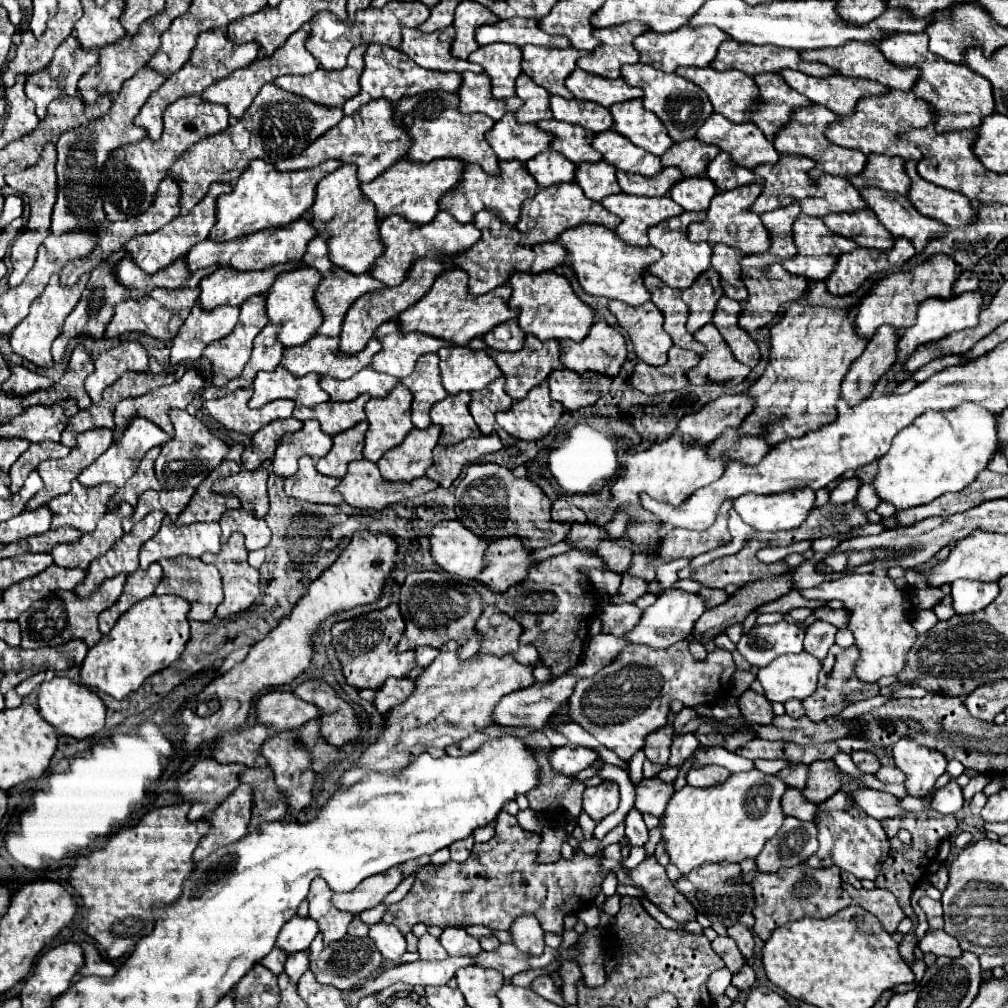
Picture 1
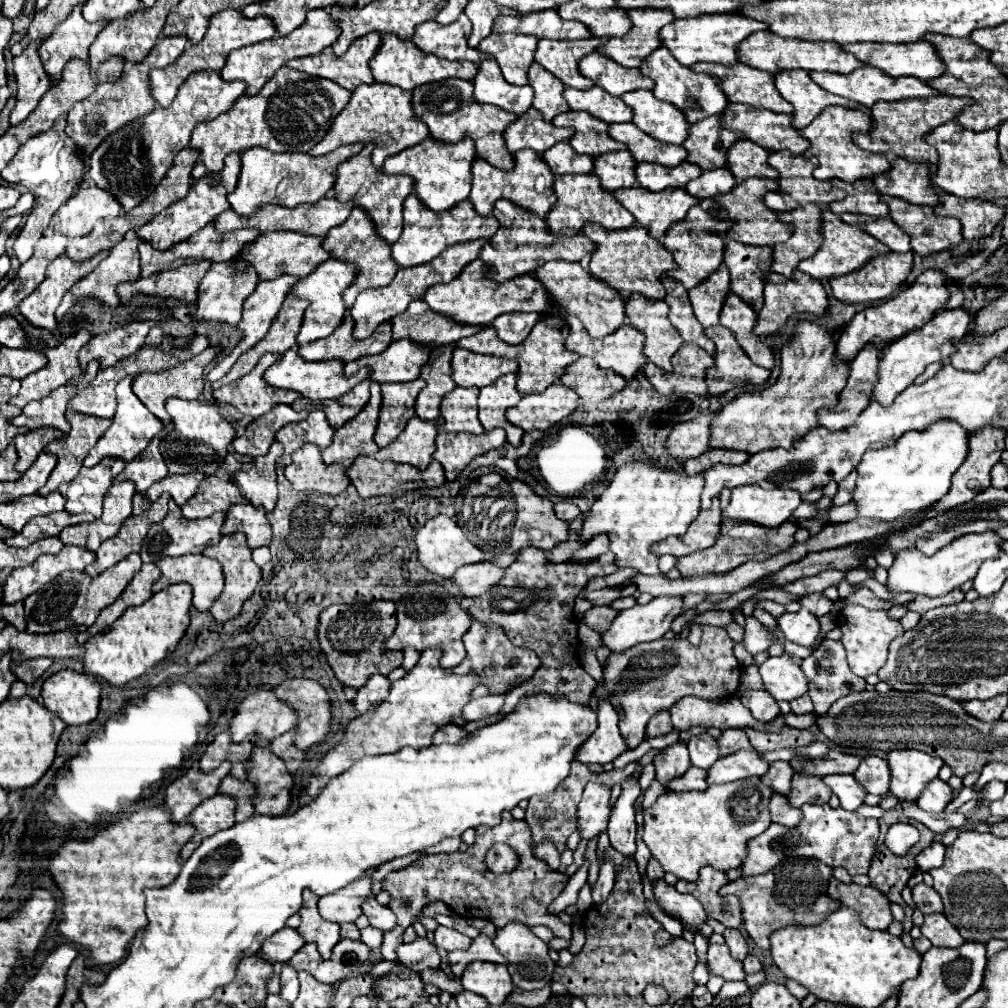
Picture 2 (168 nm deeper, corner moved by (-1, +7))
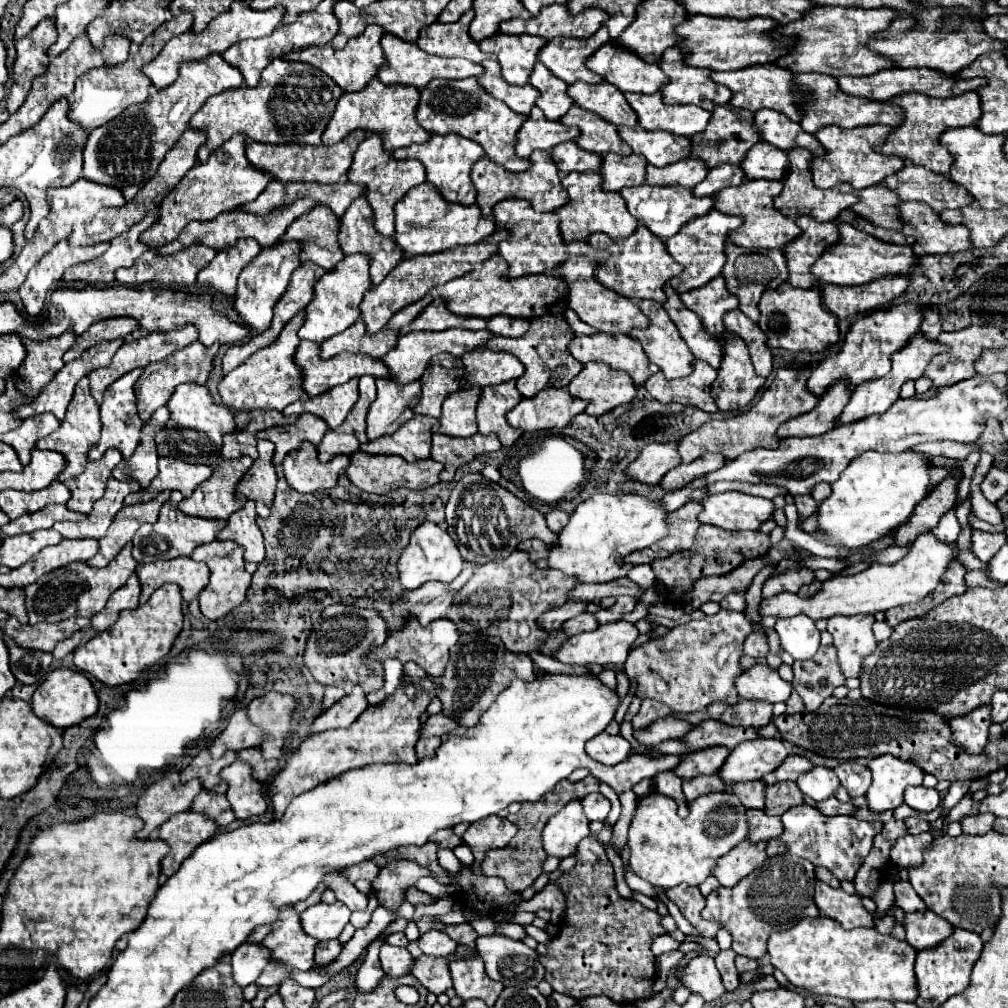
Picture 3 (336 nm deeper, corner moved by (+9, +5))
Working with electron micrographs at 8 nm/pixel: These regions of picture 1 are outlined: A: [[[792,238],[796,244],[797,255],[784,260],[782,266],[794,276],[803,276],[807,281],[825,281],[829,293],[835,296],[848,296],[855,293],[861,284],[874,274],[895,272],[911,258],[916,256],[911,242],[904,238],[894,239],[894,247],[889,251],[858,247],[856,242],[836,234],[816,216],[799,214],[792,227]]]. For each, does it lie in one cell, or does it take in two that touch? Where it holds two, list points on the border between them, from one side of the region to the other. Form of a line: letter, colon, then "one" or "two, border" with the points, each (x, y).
A: two, border (857, 247), (843, 253), (836, 260), (832, 272), (826, 280)

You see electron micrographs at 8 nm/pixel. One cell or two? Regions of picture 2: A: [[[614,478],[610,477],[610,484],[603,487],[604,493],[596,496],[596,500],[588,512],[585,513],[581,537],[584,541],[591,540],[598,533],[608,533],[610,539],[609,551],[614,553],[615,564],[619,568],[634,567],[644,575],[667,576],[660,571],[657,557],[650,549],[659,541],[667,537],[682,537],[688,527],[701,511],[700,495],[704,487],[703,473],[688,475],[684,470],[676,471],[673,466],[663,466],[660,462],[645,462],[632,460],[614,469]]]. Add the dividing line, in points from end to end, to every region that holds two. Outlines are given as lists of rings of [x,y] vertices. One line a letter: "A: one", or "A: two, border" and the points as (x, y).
A: one

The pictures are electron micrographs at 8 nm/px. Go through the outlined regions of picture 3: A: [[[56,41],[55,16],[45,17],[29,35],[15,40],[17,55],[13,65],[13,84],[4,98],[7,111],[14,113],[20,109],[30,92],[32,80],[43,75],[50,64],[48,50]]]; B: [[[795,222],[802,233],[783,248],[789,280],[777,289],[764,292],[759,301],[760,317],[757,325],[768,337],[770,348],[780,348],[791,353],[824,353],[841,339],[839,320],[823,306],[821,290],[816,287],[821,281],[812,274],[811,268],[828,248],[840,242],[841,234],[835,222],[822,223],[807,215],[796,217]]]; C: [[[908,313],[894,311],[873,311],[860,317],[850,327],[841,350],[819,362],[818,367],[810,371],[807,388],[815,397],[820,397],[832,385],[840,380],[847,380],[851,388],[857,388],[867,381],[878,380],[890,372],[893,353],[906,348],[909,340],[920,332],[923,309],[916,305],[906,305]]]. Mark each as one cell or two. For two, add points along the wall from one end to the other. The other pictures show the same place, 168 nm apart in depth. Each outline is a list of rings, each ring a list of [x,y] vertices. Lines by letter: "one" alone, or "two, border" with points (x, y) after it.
A: one
B: two, border (787, 282), (803, 288), (815, 287)
C: one

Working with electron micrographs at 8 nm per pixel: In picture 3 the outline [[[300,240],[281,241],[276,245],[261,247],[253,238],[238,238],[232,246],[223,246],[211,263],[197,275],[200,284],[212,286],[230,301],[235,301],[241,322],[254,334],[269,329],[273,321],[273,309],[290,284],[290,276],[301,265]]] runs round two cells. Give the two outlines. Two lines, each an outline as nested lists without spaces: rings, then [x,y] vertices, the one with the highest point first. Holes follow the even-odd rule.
[[[238,238],[232,246],[223,246],[211,263],[197,275],[200,284],[212,286],[230,301],[235,300],[235,285],[239,273],[262,250],[253,238]]]
[[[300,240],[281,241],[276,245],[262,247],[258,255],[242,269],[235,285],[235,308],[241,322],[253,330],[254,334],[269,329],[273,321],[273,309],[290,284],[290,276],[301,265]]]

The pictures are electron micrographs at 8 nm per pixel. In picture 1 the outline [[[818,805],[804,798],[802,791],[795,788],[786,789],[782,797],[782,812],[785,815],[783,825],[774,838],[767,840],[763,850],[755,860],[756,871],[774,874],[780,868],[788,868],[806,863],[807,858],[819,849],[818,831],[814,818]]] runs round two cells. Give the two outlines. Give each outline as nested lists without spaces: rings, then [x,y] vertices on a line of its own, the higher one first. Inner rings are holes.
[[[786,789],[782,797],[782,812],[785,817],[794,817],[802,821],[814,821],[818,805],[804,798],[802,791]]]
[[[785,817],[774,838],[767,840],[755,860],[756,871],[774,874],[780,868],[806,863],[807,858],[819,849],[815,821],[802,821]]]

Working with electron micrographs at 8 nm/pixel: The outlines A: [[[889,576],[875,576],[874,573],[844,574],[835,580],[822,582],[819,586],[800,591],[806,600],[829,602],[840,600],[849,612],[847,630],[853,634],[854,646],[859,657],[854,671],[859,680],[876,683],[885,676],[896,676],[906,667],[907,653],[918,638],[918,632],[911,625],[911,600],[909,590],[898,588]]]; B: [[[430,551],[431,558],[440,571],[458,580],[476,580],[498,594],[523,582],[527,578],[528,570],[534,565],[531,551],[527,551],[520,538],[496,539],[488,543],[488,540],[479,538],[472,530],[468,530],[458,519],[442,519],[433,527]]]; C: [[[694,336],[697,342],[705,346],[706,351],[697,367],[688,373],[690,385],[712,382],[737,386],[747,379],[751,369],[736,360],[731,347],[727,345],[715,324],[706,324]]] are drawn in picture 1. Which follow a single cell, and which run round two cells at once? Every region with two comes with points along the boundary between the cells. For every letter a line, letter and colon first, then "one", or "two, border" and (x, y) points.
A: one
B: two, border (489, 543), (485, 550), (485, 564), (473, 579)
C: one

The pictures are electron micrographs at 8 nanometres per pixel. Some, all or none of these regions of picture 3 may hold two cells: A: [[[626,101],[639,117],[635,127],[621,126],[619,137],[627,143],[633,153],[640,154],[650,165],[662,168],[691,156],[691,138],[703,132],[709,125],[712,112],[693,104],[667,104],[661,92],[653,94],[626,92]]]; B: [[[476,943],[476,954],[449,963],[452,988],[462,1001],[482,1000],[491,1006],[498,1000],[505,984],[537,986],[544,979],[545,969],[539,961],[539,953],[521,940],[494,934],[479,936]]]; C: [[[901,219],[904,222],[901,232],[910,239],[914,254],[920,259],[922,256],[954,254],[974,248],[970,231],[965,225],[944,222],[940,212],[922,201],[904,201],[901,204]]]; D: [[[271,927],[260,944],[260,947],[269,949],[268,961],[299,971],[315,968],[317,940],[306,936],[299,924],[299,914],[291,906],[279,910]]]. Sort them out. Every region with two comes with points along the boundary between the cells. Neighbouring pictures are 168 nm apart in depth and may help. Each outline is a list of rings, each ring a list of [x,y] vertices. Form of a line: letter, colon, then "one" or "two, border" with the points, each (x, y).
A: two, border (638, 125), (646, 129), (662, 128), (675, 134), (691, 137)
B: two, border (476, 954), (481, 958), (485, 973), (491, 979), (499, 980), (504, 984)
C: one
D: one

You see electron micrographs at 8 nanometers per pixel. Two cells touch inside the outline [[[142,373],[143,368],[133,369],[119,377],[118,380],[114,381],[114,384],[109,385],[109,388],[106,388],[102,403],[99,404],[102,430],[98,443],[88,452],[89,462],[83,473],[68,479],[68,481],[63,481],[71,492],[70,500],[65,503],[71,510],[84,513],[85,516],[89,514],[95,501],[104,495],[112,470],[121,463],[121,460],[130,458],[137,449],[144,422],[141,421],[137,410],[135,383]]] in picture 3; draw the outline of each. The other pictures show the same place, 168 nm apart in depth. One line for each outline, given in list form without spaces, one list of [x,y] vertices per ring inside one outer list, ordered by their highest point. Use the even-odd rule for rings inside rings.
[[[143,368],[133,369],[122,375],[114,384],[109,385],[104,392],[102,403],[99,404],[99,414],[102,430],[98,443],[88,452],[89,460],[100,460],[108,449],[116,448],[122,452],[123,458],[130,458],[139,445],[141,430],[144,422],[141,421],[137,410],[135,383],[141,377]]]
[[[108,449],[100,460],[89,460],[83,473],[63,481],[71,492],[66,506],[73,511],[84,513],[85,516],[89,514],[95,501],[104,495],[112,470],[123,459],[122,452],[118,449]]]

